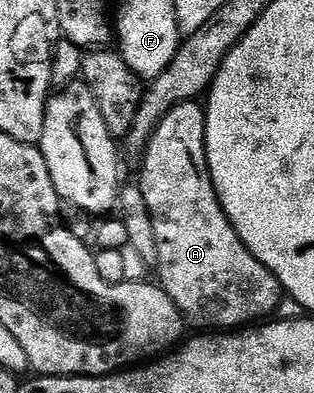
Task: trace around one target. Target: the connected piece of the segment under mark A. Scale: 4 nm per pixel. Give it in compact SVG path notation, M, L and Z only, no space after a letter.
M201 101L182 102L160 120L147 142L142 158L144 204L152 216L156 232L157 281L169 296L183 319L198 332L234 332L269 319L284 301L284 291L276 276L242 243L222 210L206 159L206 112Z

